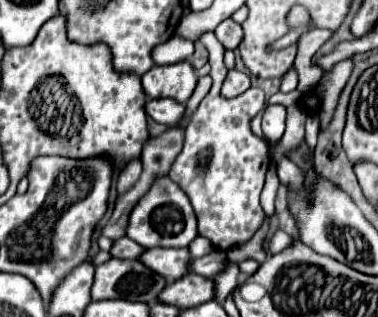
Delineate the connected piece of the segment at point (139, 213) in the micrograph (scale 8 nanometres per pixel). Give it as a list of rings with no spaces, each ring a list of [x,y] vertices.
[[[160,176],[130,212],[126,236],[138,242],[142,248],[154,248],[154,246],[186,248],[198,236],[198,230],[196,230],[194,210],[184,190],[176,182],[172,182],[168,176]]]

